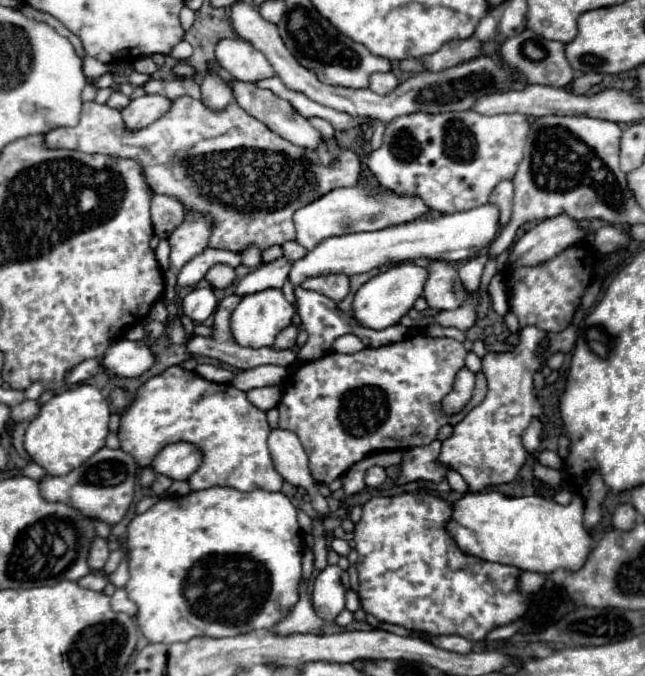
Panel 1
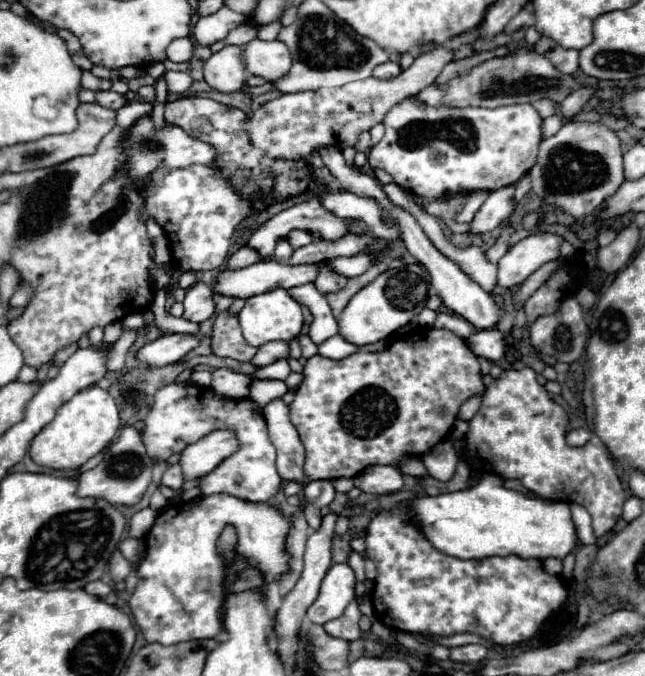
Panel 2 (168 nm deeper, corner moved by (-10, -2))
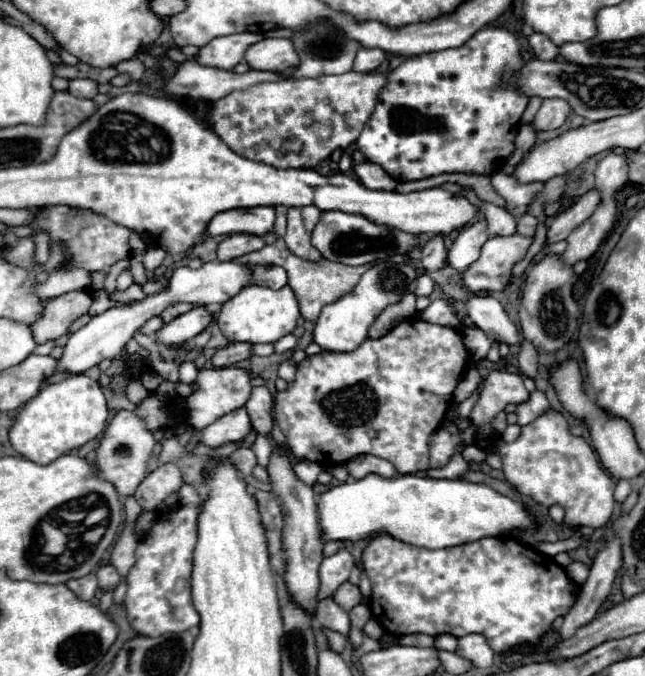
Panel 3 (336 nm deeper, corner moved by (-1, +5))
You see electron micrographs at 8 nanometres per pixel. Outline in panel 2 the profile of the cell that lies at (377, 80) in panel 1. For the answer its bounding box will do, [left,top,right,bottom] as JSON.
[372,62,402,80]

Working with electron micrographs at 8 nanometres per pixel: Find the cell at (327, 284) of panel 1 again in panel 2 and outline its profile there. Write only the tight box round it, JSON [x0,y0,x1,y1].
[314,264,348,294]

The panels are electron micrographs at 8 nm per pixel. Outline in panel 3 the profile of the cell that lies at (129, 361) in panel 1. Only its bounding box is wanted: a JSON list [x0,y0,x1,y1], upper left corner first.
[157,307,211,347]

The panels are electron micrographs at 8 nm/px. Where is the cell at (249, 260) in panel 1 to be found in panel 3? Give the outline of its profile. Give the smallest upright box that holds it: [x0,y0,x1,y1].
[207,207,275,235]

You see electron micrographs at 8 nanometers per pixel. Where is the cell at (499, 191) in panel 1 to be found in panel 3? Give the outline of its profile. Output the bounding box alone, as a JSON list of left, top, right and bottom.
[423,235,447,271]

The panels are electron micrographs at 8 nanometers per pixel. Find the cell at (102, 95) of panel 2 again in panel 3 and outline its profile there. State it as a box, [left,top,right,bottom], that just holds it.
[69,79,99,99]

